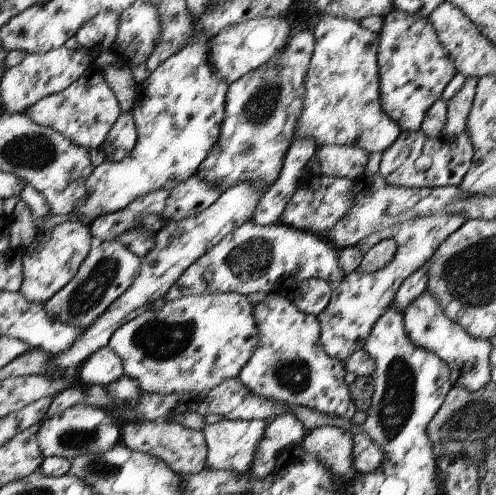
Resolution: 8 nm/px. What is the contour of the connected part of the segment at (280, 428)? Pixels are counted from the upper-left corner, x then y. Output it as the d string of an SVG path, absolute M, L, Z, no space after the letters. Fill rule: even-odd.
M282 413L267 420L261 442L254 453L251 474L259 479L268 476L282 450L300 446L306 433L300 420L292 413Z

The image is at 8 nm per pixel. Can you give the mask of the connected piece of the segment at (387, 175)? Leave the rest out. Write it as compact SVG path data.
M468 76L464 81L460 92L453 96L447 103L447 121L441 133L434 138L427 137L421 130L415 133L405 133L402 131L396 140L382 153L382 159L379 166L379 172L383 174L385 181L388 184L399 187L445 187L458 186L463 176L470 168L470 163L473 155L472 143L469 141L466 132L466 121L469 110L473 105L475 97L475 88L478 79L476 77Z

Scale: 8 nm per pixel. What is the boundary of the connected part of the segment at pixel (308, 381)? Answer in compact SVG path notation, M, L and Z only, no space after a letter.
M269 293L267 297L255 305L254 316L259 330L259 344L247 365L237 376L244 388L261 397L271 399L286 405L306 406L316 412L328 416L340 416L351 420L357 408L352 400L349 385L345 381L344 365L341 360L332 358L320 342L320 323L317 317L298 310L286 294Z

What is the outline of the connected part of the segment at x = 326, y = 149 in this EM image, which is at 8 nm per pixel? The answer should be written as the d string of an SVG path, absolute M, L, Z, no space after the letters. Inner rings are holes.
M320 145L315 157L320 163L321 174L327 177L346 177L353 181L364 173L369 153L354 145Z

